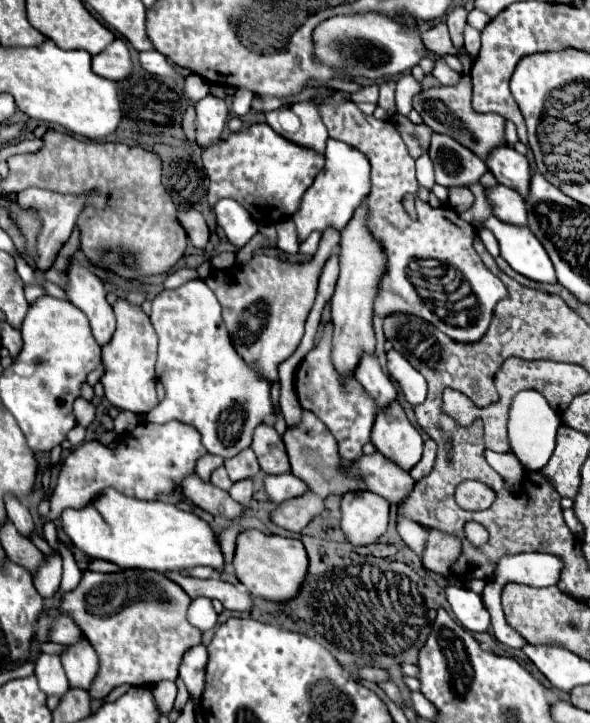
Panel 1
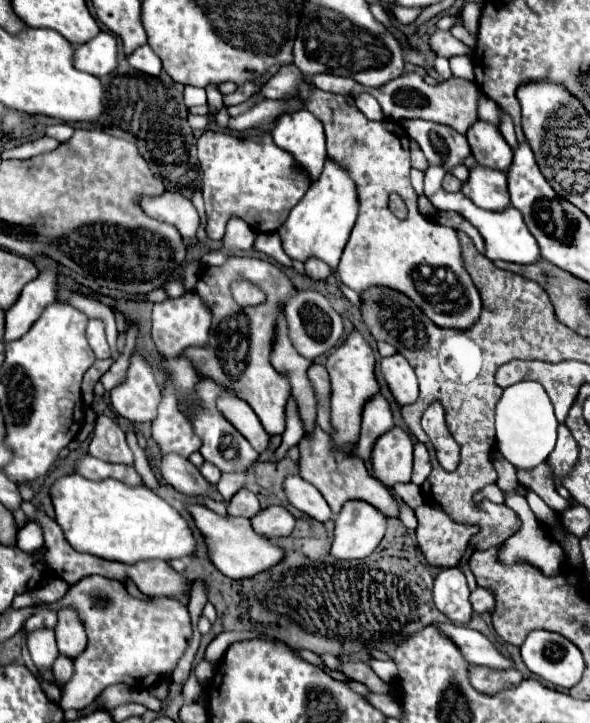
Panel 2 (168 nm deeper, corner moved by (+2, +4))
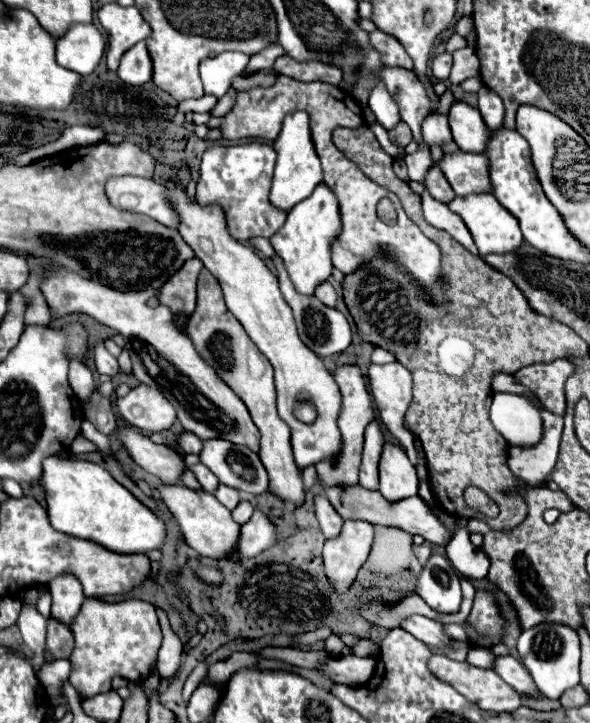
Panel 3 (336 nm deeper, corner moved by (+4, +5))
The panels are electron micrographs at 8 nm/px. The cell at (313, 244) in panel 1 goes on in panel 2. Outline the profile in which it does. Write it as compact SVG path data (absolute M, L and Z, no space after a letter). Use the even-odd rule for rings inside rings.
M310 260L306 262L306 276L314 282L324 282L330 278L330 268L326 268L326 264L322 264L320 260Z

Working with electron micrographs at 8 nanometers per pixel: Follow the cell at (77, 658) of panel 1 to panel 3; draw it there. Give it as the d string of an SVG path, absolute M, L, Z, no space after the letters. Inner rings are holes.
M62 575L50 581L48 589L52 595L52 619L70 627L86 599L80 583L72 575Z

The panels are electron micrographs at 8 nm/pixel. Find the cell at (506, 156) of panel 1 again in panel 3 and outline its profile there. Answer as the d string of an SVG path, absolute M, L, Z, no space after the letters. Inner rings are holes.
M456 101L448 113L450 129L456 145L468 153L484 153L484 143L488 143L488 125L484 123L478 109Z

